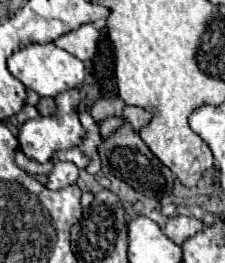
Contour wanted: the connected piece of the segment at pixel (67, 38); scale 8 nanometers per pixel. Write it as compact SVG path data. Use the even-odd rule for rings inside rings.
M82 25L80 29L58 37L54 43L58 47L66 49L68 53L76 55L80 61L88 61L96 53L98 37L100 37L100 33L98 33L98 29L94 25Z

